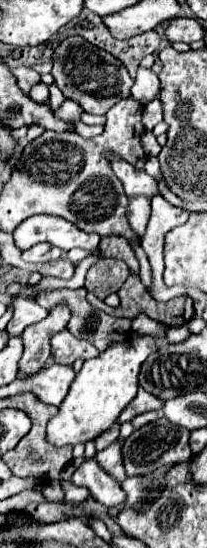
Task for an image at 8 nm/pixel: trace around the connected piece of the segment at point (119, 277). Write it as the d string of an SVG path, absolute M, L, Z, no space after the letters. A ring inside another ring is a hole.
M101 259L87 271L85 289L99 299L117 293L129 277L129 267L119 259Z

